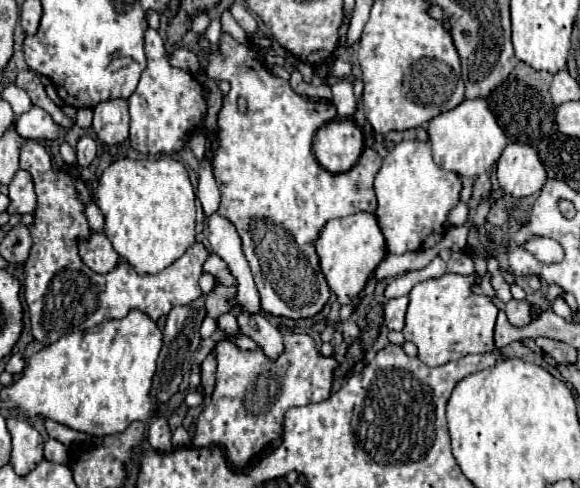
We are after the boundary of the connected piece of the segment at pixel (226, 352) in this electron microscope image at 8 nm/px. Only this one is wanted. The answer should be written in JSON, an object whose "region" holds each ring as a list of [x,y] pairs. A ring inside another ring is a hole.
{"region":[[[282,329],[282,335],[286,339],[286,351],[278,361],[266,359],[260,349],[242,351],[228,339],[222,339],[214,345],[218,363],[216,389],[212,393],[212,407],[206,407],[198,417],[192,447],[220,447],[230,465],[236,471],[242,471],[254,455],[282,435],[282,417],[286,409],[318,403],[330,397],[332,371],[338,367],[338,363],[330,357],[318,355],[312,337],[294,335],[288,329]],[[264,373],[276,373],[278,381],[258,383],[258,377]]]}

